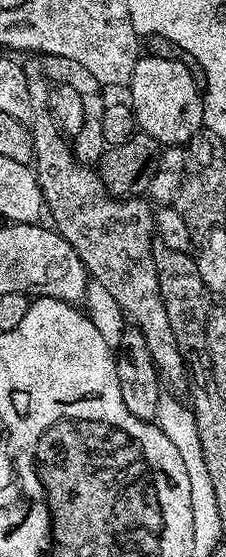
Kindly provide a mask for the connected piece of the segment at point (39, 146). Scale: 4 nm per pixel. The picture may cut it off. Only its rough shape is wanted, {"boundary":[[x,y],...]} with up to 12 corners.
{"boundary":[[29,85],[33,170],[54,230],[145,337],[189,383],[161,301],[152,204],[115,198]]}

